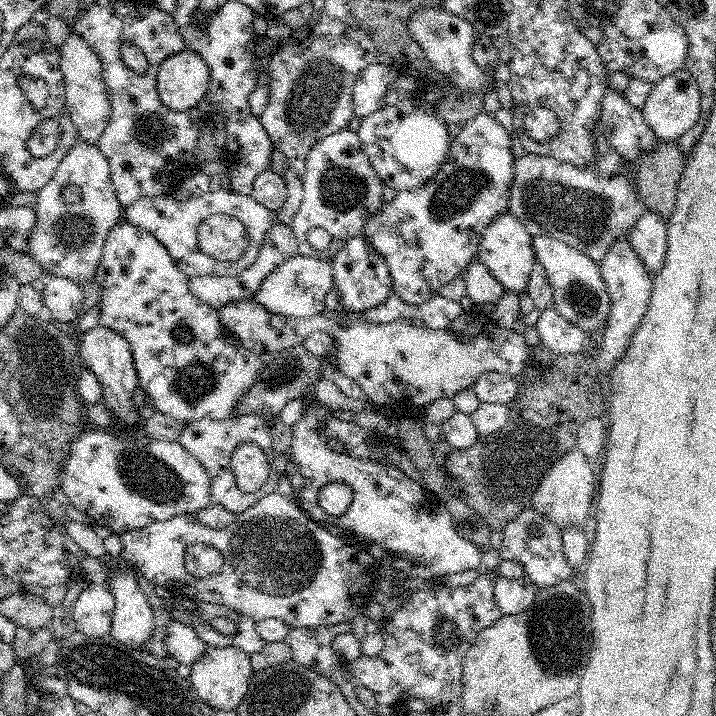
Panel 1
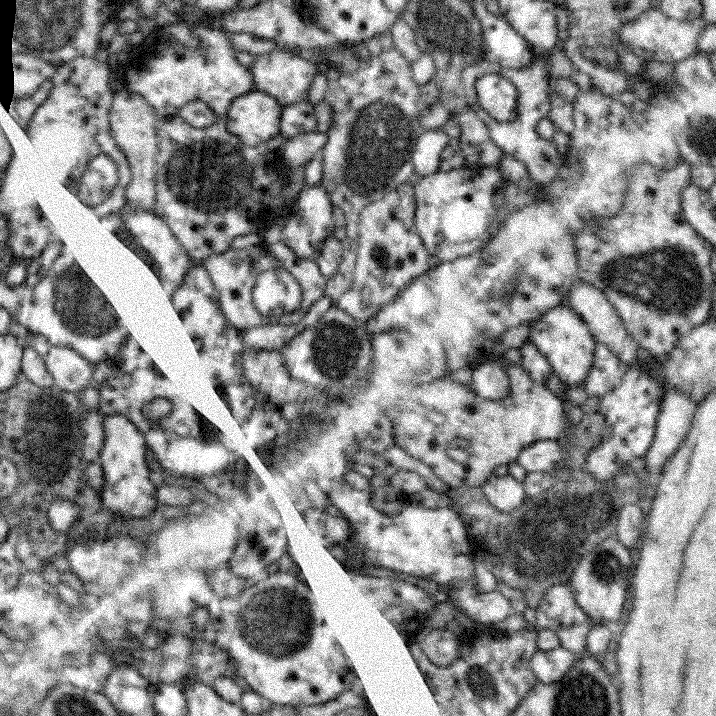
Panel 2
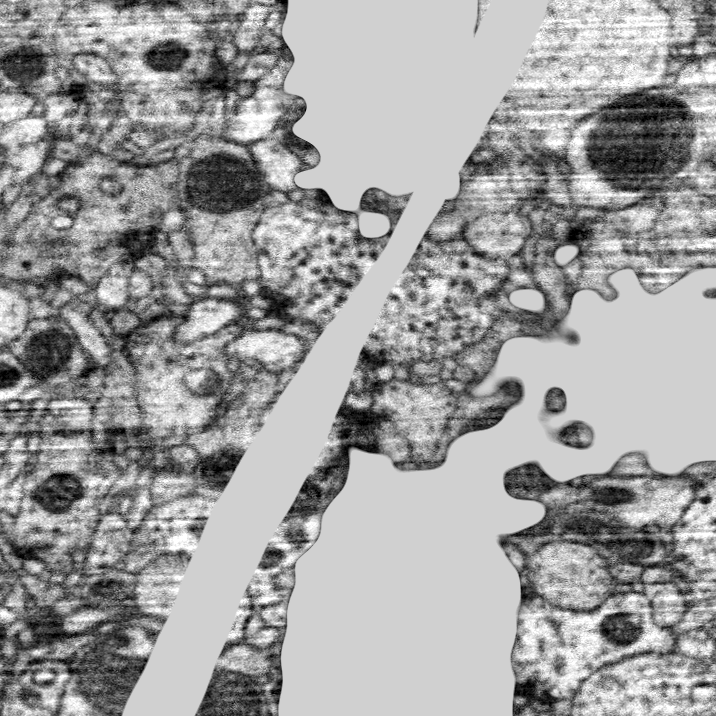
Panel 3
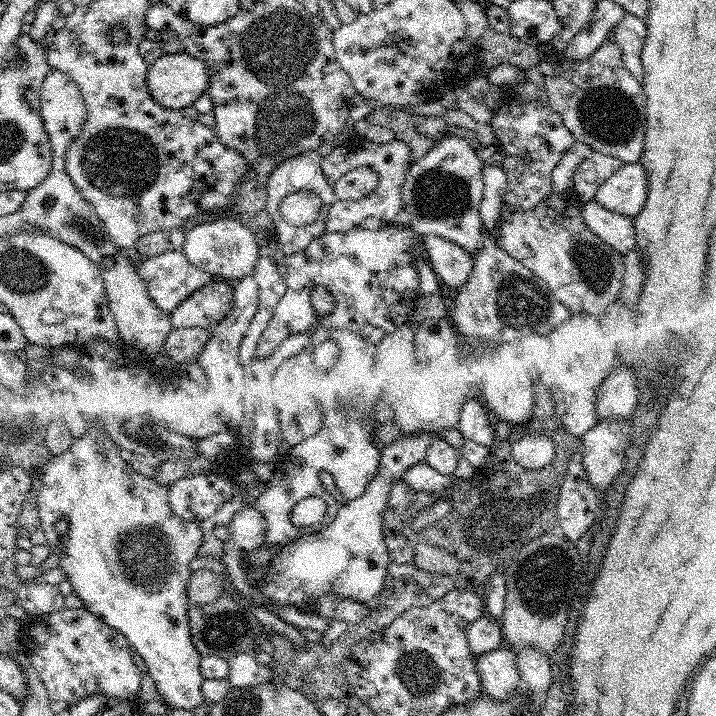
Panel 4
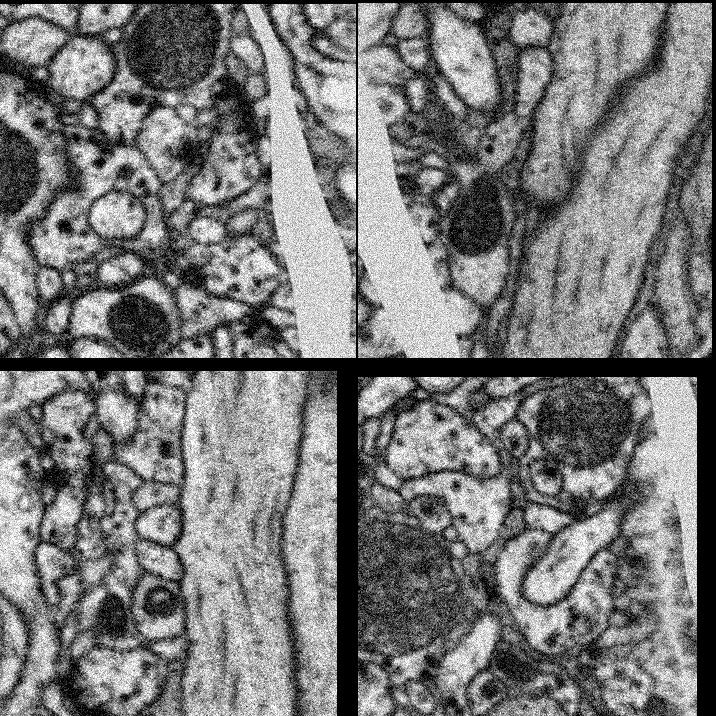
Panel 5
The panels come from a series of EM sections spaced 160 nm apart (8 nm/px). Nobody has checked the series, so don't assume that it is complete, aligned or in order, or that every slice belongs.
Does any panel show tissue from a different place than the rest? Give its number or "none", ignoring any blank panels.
3

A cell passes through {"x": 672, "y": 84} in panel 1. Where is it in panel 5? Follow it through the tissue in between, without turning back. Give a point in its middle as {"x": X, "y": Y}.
{"x": 161, "y": 524}

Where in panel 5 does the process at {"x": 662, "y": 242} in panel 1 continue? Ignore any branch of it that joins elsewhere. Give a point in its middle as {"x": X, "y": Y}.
{"x": 530, "y": 29}

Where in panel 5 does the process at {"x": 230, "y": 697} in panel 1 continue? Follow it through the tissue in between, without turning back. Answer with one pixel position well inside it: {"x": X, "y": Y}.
{"x": 388, "y": 589}

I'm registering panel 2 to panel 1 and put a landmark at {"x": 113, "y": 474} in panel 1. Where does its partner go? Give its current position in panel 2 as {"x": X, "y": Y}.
{"x": 108, "y": 537}

